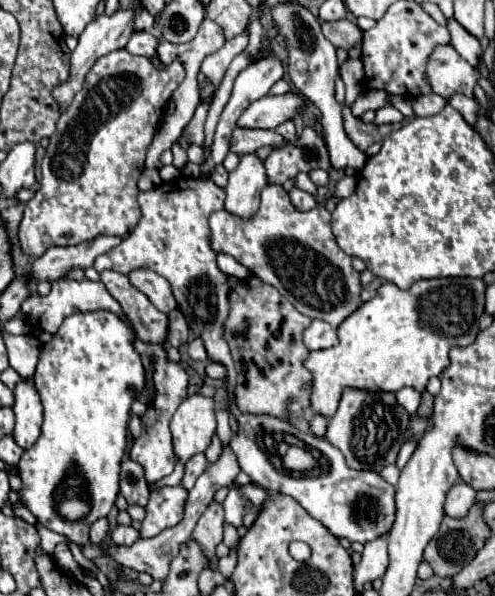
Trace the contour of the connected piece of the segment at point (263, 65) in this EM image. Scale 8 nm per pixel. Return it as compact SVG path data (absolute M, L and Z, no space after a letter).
M267 51L267 55L265 55L263 59L253 61L247 69L243 69L243 71L237 75L235 85L233 85L231 99L229 99L229 103L225 105L225 109L223 109L223 113L221 113L221 117L219 117L219 125L217 125L217 131L215 131L215 141L213 141L213 147L211 147L211 157L201 165L203 177L207 177L209 171L213 171L213 167L225 159L225 155L227 155L227 151L229 151L229 135L231 135L233 127L237 127L239 115L241 115L253 101L265 97L265 95L269 93L269 89L283 77L283 73L285 73L285 69L283 69L281 59L279 59L273 51Z

